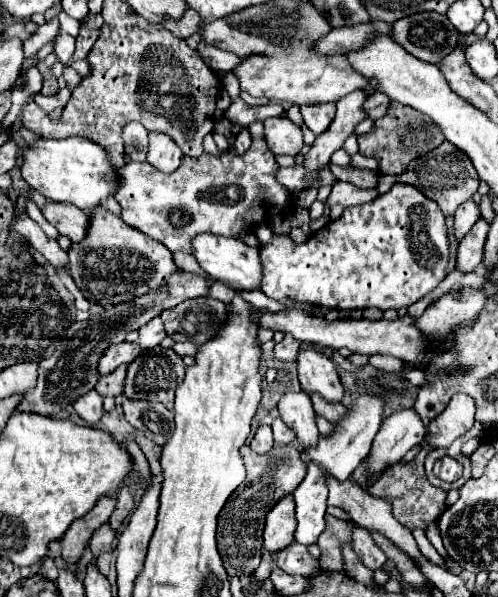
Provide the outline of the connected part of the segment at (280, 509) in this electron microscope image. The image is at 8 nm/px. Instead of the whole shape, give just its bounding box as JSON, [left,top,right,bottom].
[264,495,296,551]

